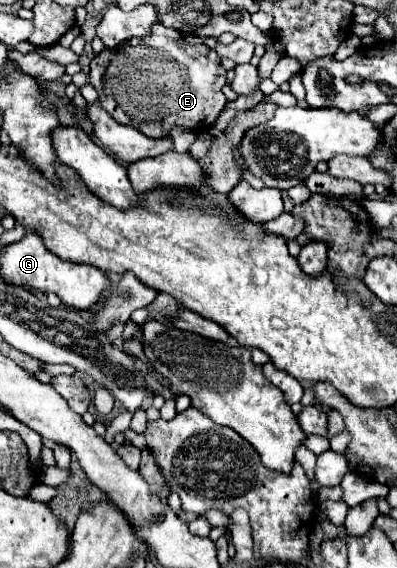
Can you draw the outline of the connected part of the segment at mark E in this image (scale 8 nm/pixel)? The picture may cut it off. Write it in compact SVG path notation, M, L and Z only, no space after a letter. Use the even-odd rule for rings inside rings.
M144 37L144 39L132 39L126 41L122 47L104 49L98 53L90 63L90 85L100 95L100 105L112 115L112 119L118 119L118 123L134 125L138 131L146 133L148 137L164 137L174 127L186 127L192 131L200 131L210 127L220 111L226 105L226 97L220 91L226 85L226 69L220 67L218 55L214 49L208 49L206 45L180 45L174 39L168 37Z

